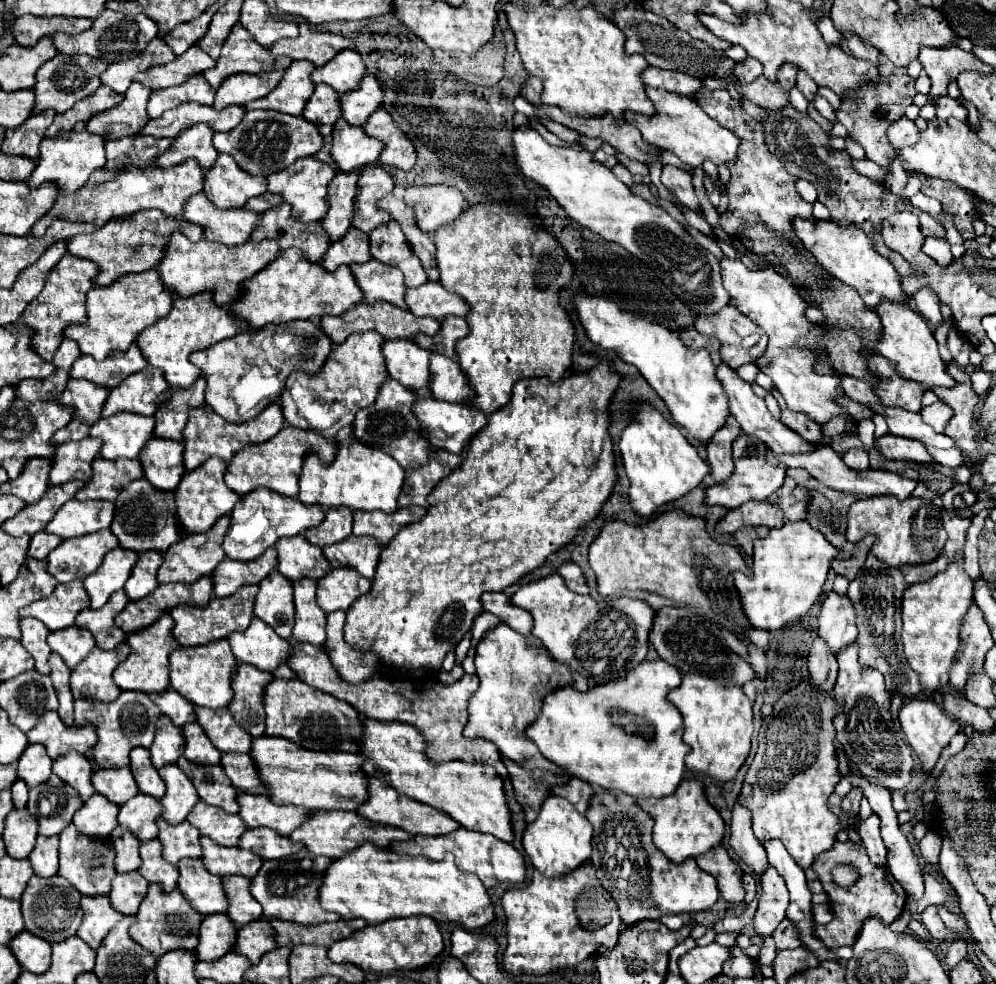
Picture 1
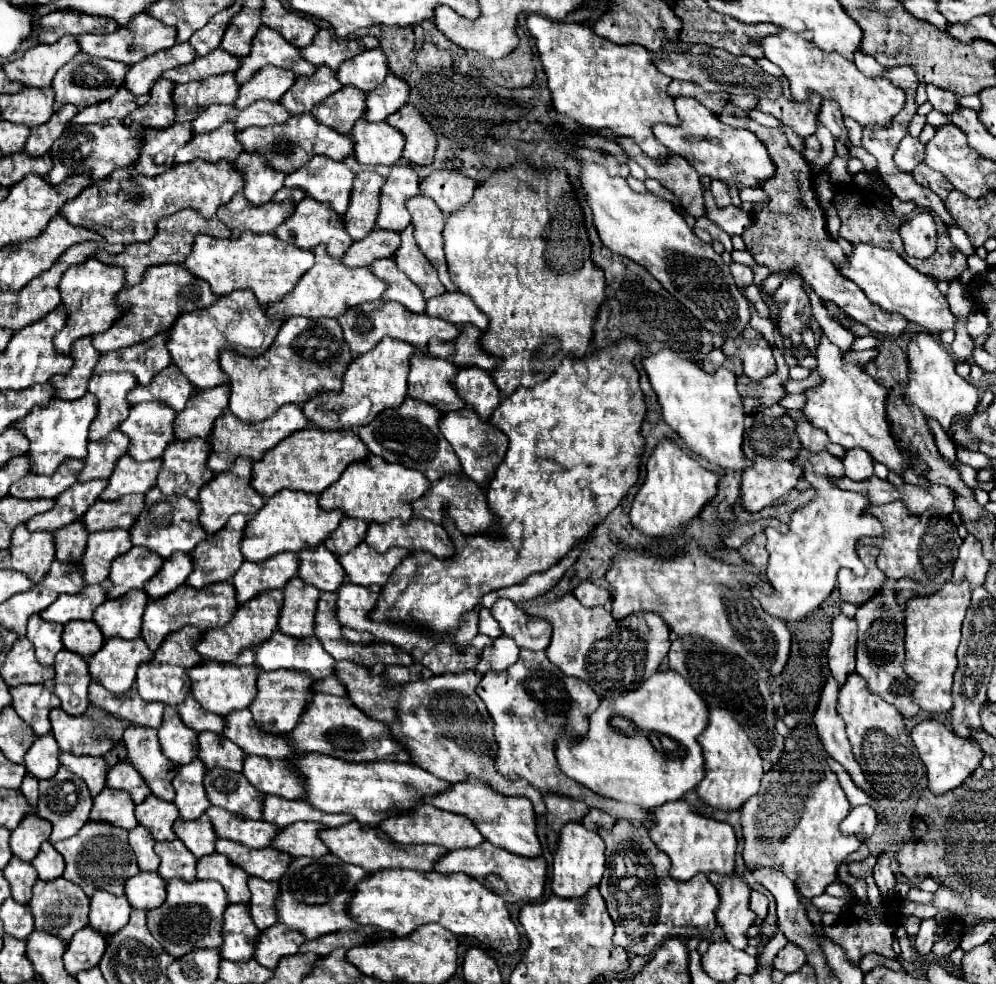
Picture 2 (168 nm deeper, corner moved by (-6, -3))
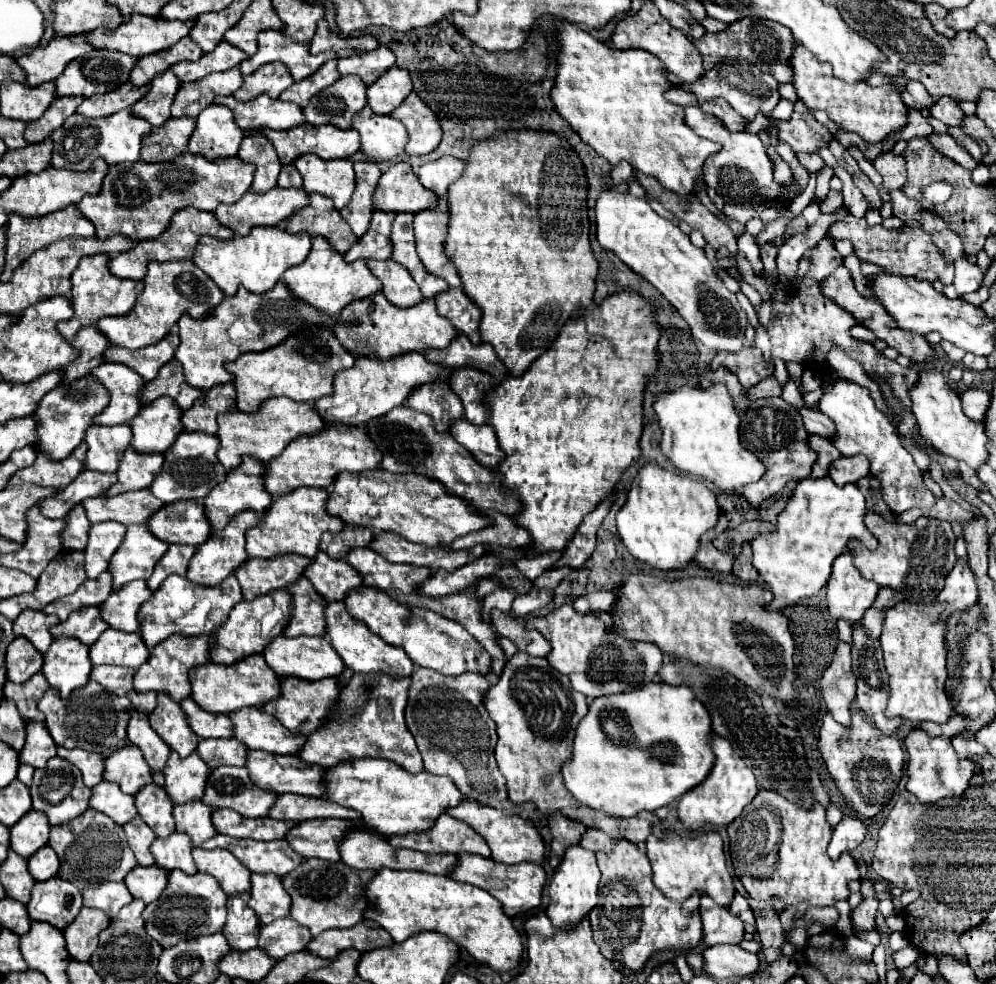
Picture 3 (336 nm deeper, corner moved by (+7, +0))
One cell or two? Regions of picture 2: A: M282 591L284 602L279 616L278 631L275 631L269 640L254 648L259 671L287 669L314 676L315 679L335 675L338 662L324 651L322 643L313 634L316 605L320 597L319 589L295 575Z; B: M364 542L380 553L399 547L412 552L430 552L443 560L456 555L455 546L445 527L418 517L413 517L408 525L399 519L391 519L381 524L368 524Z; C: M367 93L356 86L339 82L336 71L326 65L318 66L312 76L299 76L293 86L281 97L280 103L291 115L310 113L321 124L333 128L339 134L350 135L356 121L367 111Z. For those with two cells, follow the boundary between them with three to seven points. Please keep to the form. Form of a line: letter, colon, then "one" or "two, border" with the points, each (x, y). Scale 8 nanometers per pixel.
A: two, border (278, 631), (280, 630), (289, 635), (299, 637), (312, 634)
B: one
C: two, border (344, 85), (317, 103), (310, 110), (310, 113)

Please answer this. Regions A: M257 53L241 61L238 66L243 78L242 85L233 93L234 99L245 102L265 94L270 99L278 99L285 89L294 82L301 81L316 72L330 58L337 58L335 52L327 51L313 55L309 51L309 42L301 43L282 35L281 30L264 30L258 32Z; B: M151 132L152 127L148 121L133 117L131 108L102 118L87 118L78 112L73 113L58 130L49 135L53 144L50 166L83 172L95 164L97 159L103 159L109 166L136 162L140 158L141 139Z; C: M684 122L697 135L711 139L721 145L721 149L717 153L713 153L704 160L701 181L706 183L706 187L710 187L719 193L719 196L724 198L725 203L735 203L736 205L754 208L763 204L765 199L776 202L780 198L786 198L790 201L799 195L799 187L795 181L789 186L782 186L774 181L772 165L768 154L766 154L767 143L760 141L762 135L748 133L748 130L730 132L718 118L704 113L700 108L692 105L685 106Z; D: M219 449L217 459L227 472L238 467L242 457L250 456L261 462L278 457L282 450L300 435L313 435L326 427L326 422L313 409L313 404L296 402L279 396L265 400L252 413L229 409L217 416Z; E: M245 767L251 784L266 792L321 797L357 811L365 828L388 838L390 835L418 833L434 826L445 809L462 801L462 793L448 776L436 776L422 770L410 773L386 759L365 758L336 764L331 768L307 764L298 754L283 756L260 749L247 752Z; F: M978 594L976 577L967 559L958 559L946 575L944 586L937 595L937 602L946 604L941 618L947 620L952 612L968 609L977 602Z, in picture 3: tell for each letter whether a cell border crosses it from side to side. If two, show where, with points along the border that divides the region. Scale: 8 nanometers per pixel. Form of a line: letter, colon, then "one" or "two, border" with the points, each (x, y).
A: two, border (243, 78), (262, 64), (278, 60), (287, 69), (294, 81)
B: one
C: one
D: one
E: two, border (327, 768), (319, 778), (321, 796)
F: one

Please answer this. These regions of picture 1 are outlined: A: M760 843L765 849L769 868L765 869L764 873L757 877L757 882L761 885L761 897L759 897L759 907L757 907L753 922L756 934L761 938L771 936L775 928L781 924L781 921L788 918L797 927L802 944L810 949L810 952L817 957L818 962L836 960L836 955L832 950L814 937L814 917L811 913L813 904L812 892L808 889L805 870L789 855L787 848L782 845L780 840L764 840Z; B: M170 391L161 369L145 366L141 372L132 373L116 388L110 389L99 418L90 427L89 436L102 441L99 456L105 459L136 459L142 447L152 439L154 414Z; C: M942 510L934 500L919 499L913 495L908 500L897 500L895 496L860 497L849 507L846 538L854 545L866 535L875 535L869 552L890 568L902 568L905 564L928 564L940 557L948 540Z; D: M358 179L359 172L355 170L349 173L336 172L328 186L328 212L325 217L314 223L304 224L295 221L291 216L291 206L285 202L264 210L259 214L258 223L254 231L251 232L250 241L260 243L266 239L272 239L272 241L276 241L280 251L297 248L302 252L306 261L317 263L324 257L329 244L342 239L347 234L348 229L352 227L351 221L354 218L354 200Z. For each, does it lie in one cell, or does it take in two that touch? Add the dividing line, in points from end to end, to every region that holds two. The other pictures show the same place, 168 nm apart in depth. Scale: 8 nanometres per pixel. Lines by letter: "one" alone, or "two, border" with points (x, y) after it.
A: two, border (769, 866), (774, 868), (785, 883), (789, 897), (785, 911), (786, 917)
B: two, border (153, 416), (122, 411), (102, 418)
C: one
D: two, border (315, 222), (325, 231), (327, 238), (331, 242)

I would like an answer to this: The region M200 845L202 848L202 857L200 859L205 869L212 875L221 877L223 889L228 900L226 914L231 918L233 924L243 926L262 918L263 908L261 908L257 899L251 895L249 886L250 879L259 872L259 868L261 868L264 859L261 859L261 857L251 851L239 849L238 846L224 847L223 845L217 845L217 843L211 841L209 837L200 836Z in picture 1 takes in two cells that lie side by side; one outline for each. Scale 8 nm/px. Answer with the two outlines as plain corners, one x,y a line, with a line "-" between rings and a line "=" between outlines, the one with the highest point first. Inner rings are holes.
200,836
202,857
205,869
221,878
239,875
249,880
259,872
264,859
251,851
236,847
224,847
211,841
209,837
=
239,875
221,878
225,890
228,909
226,914
236,926
262,918
263,908
249,891
250,880

